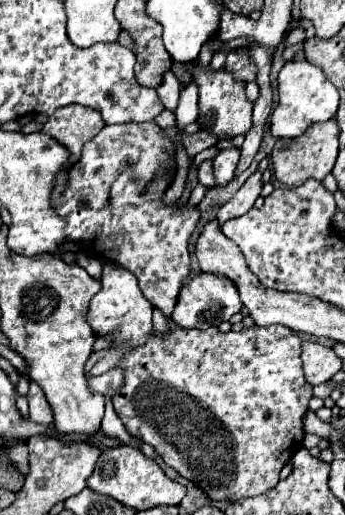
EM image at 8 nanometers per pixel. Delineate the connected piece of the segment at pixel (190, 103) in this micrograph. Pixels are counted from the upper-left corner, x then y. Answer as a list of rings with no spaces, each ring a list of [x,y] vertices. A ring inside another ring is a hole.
[[[193,81],[181,89],[179,105],[175,109],[175,115],[177,115],[179,137],[183,137],[185,135],[183,127],[197,121],[197,115],[199,115],[199,109],[197,109],[197,85]]]

